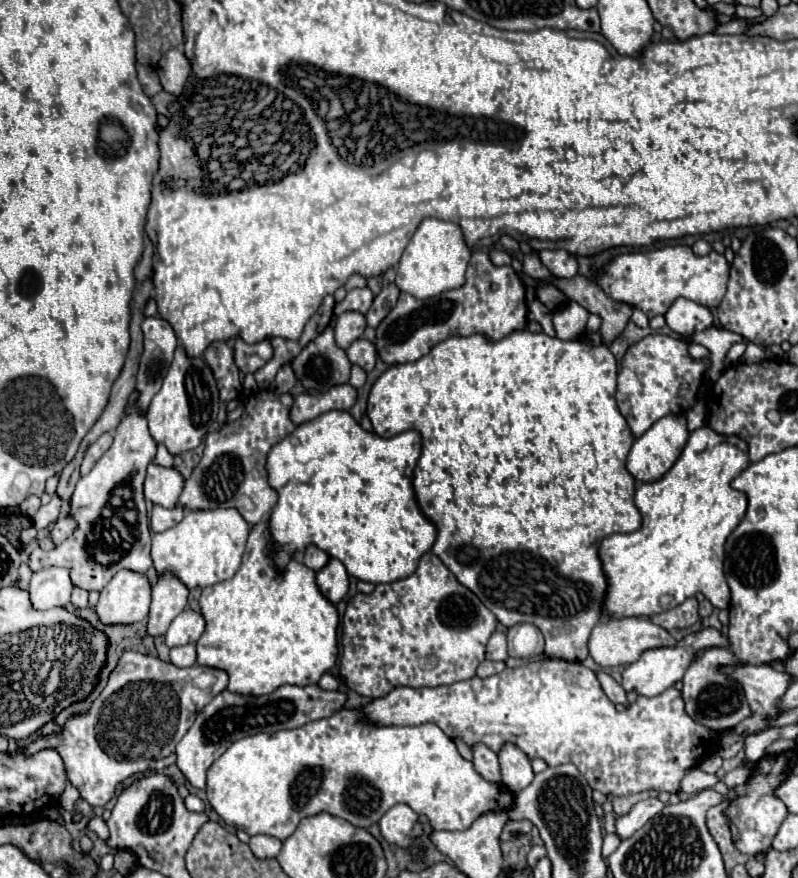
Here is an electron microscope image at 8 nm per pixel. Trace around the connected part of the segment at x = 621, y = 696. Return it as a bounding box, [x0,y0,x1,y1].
[598,672,630,708]

